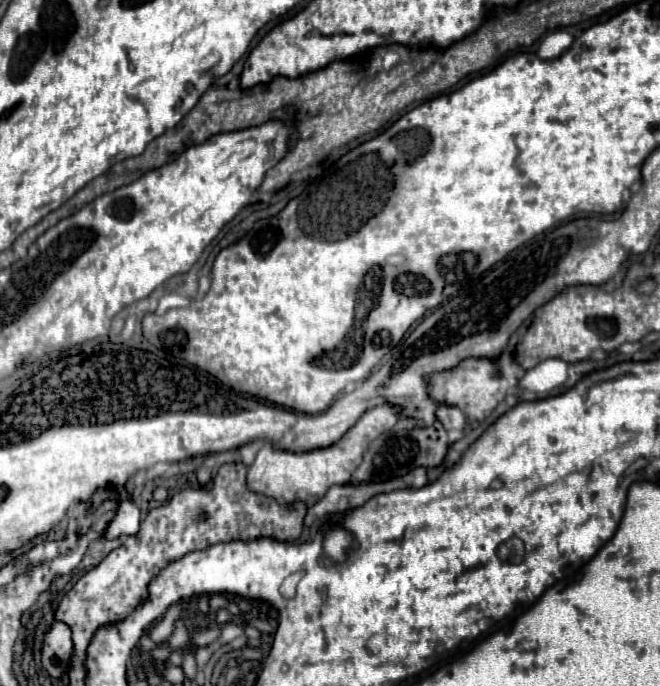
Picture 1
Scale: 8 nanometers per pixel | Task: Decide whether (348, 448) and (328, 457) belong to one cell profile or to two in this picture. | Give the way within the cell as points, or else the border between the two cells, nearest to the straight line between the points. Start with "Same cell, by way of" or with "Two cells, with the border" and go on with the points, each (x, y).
Same cell, by way of (341, 458)

